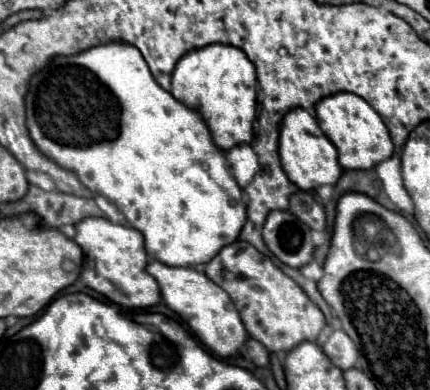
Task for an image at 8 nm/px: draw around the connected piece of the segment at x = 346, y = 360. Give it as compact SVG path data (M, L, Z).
M335 330L329 340L323 344L323 352L331 358L331 362L341 368L341 370L349 370L353 368L353 364L359 358L359 350L353 344L353 340L343 332L343 330Z

